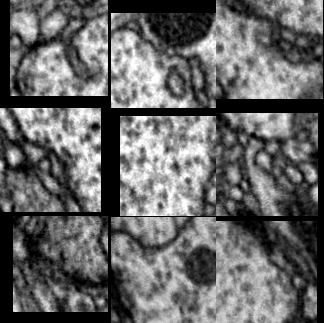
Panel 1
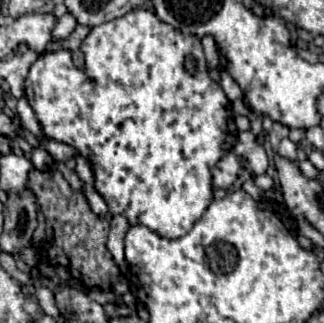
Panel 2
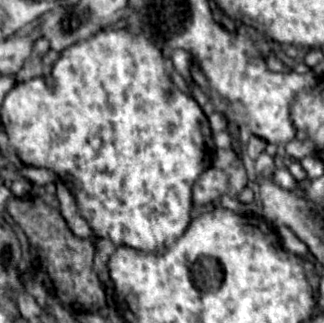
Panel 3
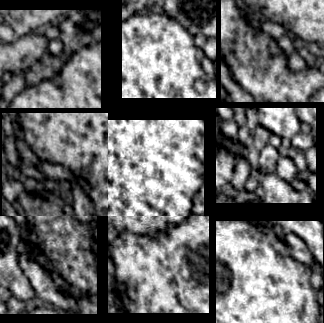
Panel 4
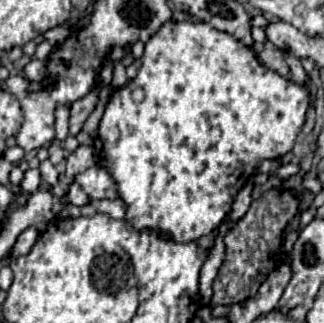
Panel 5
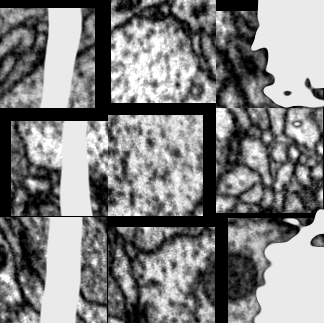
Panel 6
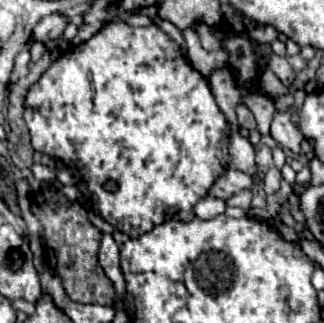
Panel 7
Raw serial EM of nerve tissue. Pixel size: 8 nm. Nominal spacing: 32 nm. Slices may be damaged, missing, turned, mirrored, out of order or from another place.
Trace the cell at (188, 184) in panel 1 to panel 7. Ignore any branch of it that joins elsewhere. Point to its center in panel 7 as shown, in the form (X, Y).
(125, 107)

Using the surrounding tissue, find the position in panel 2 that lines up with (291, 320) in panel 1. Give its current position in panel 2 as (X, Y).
(319, 306)

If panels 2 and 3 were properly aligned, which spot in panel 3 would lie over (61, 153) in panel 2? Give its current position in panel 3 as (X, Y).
(40, 179)

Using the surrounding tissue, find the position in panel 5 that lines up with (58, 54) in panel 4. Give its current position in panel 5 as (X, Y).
(257, 44)

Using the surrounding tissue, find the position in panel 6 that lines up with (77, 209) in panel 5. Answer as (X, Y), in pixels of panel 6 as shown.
(255, 206)

